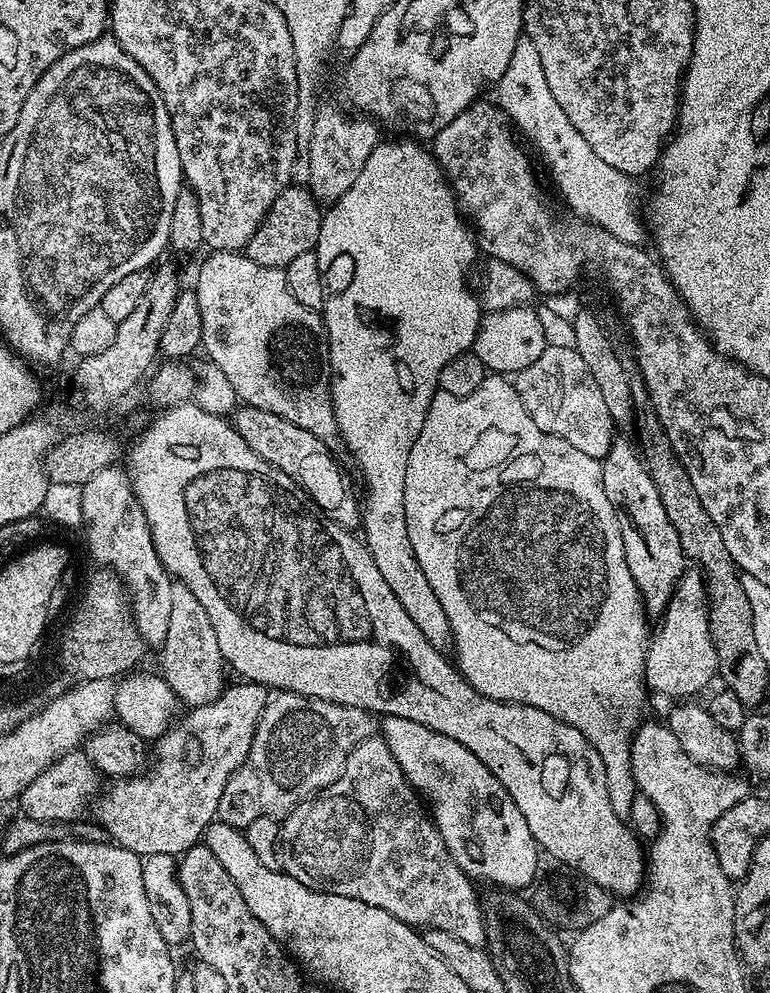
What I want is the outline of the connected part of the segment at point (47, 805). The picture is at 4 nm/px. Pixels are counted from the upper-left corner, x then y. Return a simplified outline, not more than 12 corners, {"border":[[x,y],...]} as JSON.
{"border":[[73,750],[20,792],[19,811],[47,824],[78,819],[101,773]]}

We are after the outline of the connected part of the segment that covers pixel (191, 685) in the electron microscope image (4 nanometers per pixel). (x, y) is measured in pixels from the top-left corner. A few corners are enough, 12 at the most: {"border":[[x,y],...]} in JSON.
{"border":[[179,582],[159,671],[181,705],[224,691],[214,626]]}

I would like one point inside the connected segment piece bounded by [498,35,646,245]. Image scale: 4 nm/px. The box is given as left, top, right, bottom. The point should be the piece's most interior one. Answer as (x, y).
(597, 192)

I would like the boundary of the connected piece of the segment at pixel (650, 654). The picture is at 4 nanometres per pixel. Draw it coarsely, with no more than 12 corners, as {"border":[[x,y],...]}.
{"border":[[685,571],[644,653],[644,682],[692,698],[718,676],[699,571]]}

